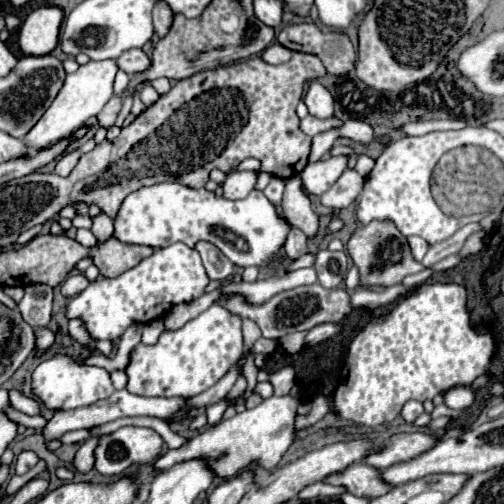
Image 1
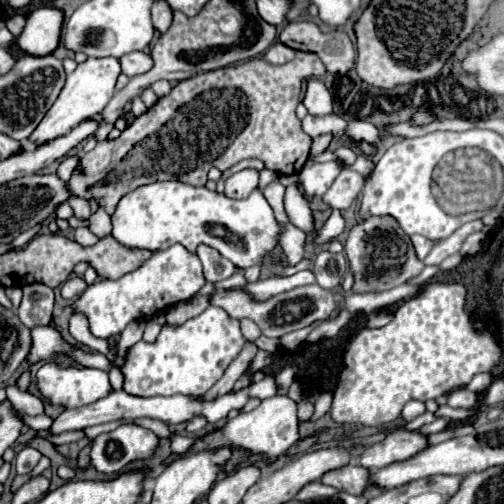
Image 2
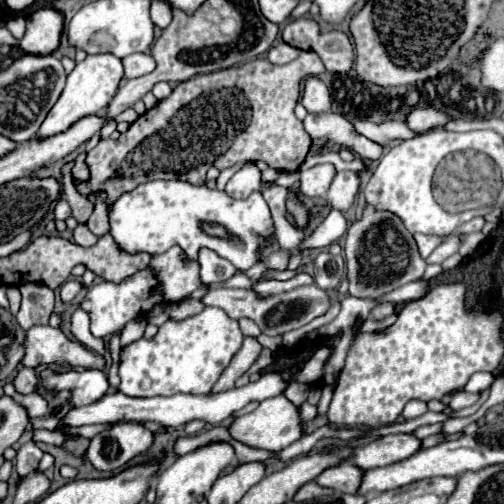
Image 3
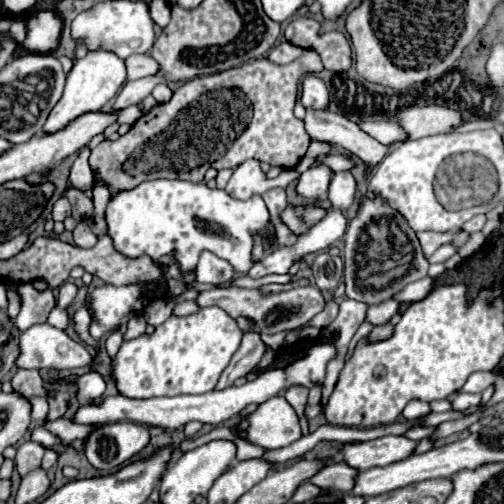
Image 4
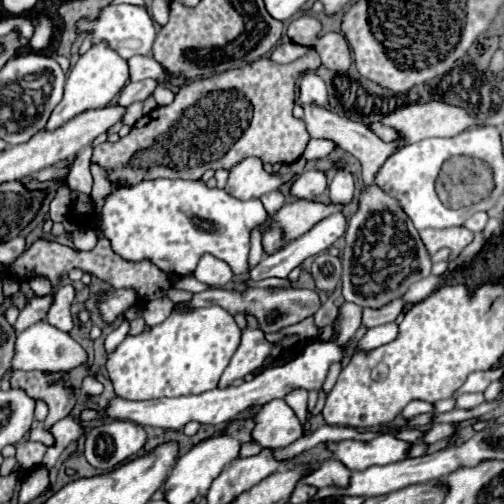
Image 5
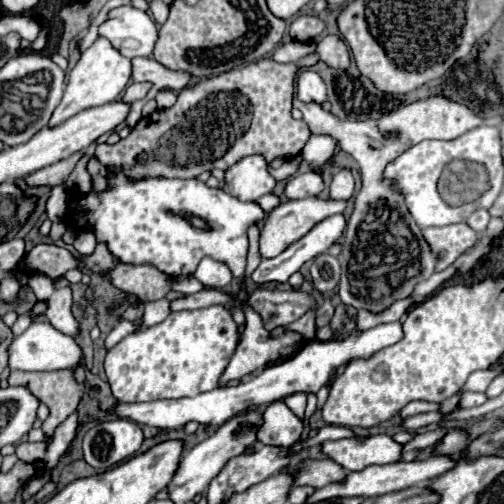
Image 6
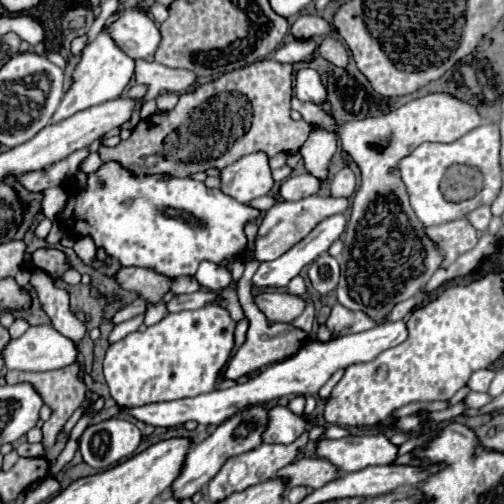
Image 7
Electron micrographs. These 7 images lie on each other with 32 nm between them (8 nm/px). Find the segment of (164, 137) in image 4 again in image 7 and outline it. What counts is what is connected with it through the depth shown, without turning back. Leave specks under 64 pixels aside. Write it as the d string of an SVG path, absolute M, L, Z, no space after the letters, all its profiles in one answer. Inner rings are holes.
M258 60L244 68L226 72L224 76L200 84L192 92L182 92L176 108L172 112L156 112L146 120L140 120L132 130L128 140L122 140L118 146L100 146L98 156L102 162L118 162L124 164L134 176L146 174L164 174L164 176L180 176L188 178L196 172L206 172L208 168L226 168L238 158L252 152L266 152L268 158L280 152L300 150L310 134L310 124L304 120L290 118L290 100L292 100L292 64L280 64L276 60Z

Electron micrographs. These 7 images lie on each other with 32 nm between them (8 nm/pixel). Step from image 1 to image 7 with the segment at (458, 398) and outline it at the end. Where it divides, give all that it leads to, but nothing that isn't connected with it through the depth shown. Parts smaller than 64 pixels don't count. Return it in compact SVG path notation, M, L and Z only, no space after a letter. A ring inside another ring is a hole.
M468 392L466 398L462 400L466 408L480 408L484 404L488 404L492 398L488 394L478 394L478 392Z

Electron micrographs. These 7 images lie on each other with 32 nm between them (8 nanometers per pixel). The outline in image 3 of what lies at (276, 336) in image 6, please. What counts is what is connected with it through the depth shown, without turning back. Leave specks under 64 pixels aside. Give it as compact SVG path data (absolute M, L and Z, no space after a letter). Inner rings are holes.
M244 338L244 344L240 348L240 352L232 358L230 366L224 370L224 374L220 376L220 380L214 384L212 392L226 392L228 388L234 386L234 382L256 362L258 354L260 354L260 344L256 338Z

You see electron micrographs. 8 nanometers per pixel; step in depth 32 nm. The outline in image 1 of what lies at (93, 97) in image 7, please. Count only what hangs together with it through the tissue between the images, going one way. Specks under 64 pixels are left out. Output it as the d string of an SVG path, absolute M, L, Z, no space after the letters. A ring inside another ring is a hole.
M90 60L88 64L80 66L78 72L68 74L66 80L64 80L62 90L58 92L58 96L54 98L50 108L44 112L44 116L32 126L28 136L24 136L24 142L32 150L40 152L44 148L50 148L54 142L70 136L82 124L86 124L90 118L94 118L104 108L104 104L112 98L112 84L114 84L116 70L118 68L116 68L114 60L102 60L102 62Z

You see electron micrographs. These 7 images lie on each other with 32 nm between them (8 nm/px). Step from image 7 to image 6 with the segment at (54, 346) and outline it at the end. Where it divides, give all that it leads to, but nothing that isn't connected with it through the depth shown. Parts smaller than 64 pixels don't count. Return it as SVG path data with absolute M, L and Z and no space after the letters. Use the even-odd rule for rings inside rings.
M34 322L26 332L14 338L10 348L10 370L62 370L76 368L82 362L84 354L76 340L60 330L52 328L48 322Z

